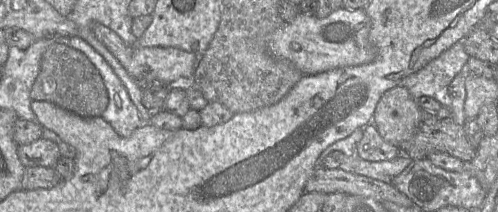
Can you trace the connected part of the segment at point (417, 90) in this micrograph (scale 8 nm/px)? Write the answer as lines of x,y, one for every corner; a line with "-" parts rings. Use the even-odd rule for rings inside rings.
462,42
455,43
419,71
404,78
400,85
405,86
417,101
429,96
450,108
449,85
457,74
466,69
470,56

